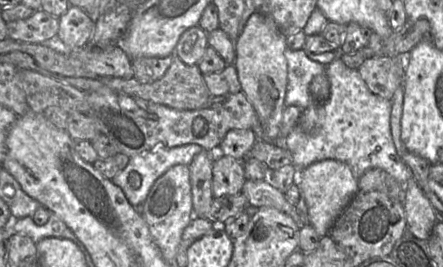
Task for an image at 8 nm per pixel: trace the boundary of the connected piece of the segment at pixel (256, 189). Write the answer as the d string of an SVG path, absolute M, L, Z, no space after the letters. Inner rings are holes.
M266 180L245 181L241 193L244 194L250 206L273 207L289 215L299 226L307 223L306 217L299 214L296 207L291 205L285 198L285 194L279 191Z

